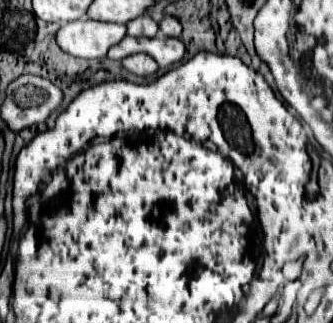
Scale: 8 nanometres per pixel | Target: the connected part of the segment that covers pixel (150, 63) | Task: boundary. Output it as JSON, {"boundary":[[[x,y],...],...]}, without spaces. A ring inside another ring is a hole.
{"boundary":[[[135,53],[135,55],[129,55],[125,57],[123,61],[123,67],[133,73],[133,75],[141,75],[141,77],[147,77],[147,75],[153,75],[157,71],[157,63],[153,57],[149,57],[147,53]]]}

